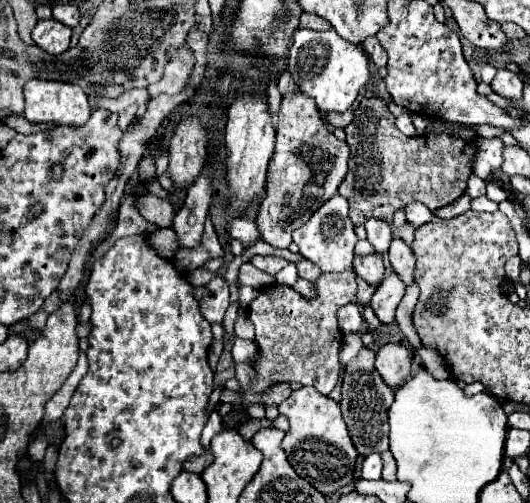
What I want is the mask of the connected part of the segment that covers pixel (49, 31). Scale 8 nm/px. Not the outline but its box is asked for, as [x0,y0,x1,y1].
[32,19,72,55]

